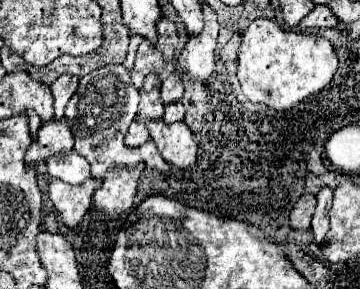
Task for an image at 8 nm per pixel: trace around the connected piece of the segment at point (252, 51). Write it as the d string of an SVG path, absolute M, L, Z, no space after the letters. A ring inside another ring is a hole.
M268 18L250 22L240 44L238 80L242 92L250 102L266 104L274 110L290 110L308 96L320 92L332 80L336 68L338 58L326 38L284 30Z

